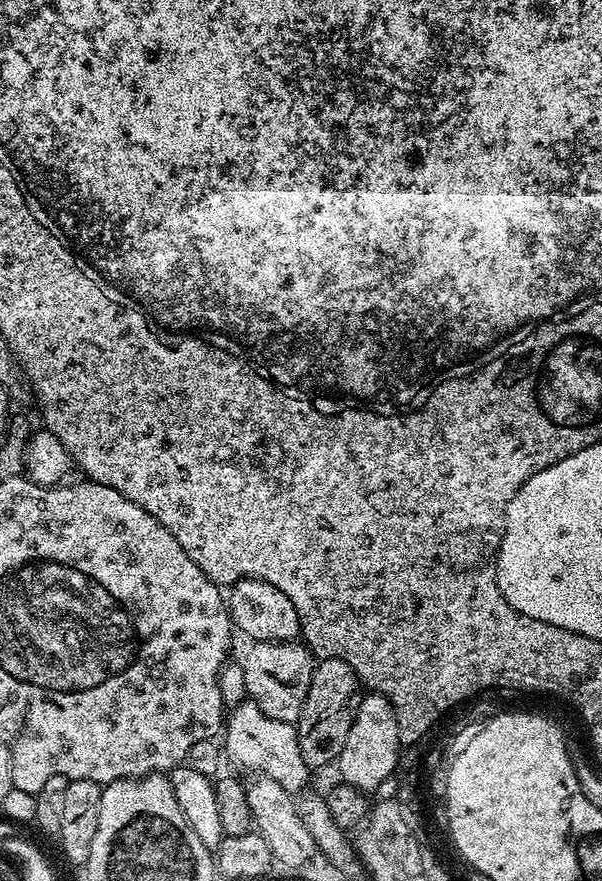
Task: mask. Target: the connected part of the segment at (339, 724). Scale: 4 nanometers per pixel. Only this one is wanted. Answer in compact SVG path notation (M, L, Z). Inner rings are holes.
M330 658L320 660L312 669L310 690L306 690L306 702L302 702L302 714L296 719L298 734L298 750L302 750L302 758L309 769L316 770L327 760L337 761L345 736L353 725L354 714L360 705L362 685L356 671L342 659Z

